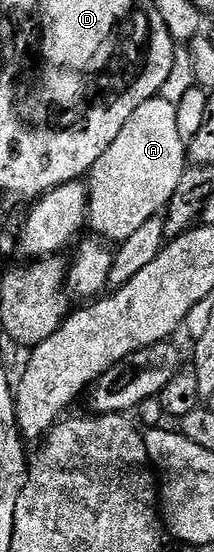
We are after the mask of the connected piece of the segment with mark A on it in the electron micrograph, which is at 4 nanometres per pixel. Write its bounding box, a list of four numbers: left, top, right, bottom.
[87,98,187,242]

